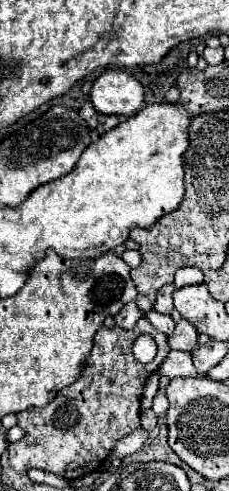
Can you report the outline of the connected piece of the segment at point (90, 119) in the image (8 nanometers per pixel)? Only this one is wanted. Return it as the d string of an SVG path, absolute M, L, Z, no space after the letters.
M85 102L79 114L83 116L83 120L87 122L87 126L89 126L91 130L95 130L95 128L97 128L97 110L93 108L93 104L91 104L91 102Z

